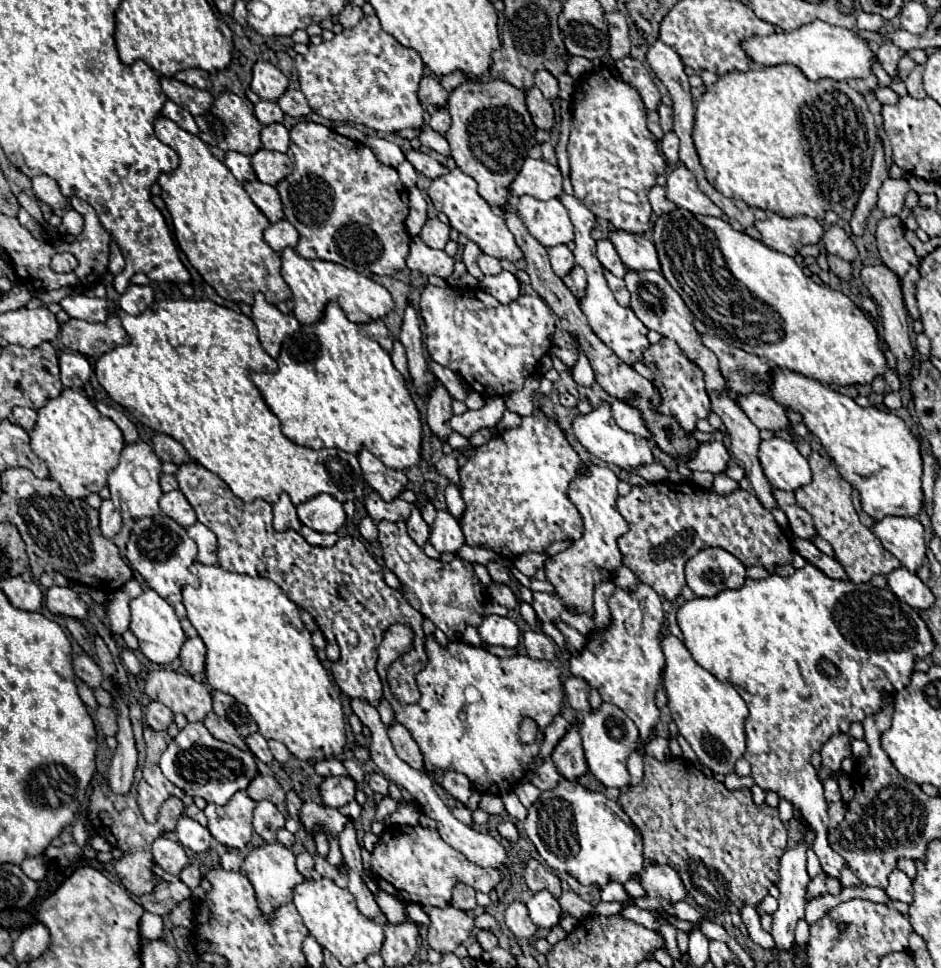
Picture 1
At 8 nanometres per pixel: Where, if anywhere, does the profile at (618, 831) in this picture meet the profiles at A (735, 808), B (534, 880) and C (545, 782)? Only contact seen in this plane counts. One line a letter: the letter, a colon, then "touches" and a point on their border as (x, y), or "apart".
A: touches (633, 825)
B: touches (548, 865)
C: touches (554, 787)

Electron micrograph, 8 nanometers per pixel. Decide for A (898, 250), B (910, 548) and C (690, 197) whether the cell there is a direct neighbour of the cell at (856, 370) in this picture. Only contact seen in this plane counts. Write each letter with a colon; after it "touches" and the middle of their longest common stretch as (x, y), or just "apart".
A: apart
B: apart
C: touches (698, 214)

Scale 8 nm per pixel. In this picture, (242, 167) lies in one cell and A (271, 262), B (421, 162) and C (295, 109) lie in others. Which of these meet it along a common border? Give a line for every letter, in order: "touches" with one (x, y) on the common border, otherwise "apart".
A: touches (232, 173)
B: apart
C: apart

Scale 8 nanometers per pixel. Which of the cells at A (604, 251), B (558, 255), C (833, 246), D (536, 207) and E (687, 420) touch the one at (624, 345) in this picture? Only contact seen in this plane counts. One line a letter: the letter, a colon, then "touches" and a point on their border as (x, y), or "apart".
A: touches (597, 257)
B: touches (574, 258)
C: apart
D: touches (569, 218)
E: touches (643, 355)

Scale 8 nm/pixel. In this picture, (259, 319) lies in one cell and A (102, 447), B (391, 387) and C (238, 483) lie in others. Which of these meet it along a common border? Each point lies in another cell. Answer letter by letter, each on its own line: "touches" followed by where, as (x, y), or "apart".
A: apart
B: touches (283, 340)
C: touches (259, 339)

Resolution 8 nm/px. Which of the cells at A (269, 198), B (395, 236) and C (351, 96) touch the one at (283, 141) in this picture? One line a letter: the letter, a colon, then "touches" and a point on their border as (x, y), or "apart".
A: apart
B: touches (289, 141)
C: apart

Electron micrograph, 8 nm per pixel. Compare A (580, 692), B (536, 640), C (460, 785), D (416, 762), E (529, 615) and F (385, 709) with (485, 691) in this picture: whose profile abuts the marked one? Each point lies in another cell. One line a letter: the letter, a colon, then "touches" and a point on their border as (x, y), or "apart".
A: touches (563, 691)
B: touches (537, 659)
C: touches (458, 771)
D: touches (419, 748)
E: apart
F: touches (391, 709)

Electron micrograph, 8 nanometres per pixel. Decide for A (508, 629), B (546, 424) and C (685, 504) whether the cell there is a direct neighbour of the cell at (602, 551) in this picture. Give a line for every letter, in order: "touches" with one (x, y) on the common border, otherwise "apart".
A: apart
B: touches (575, 505)
C: touches (624, 533)

